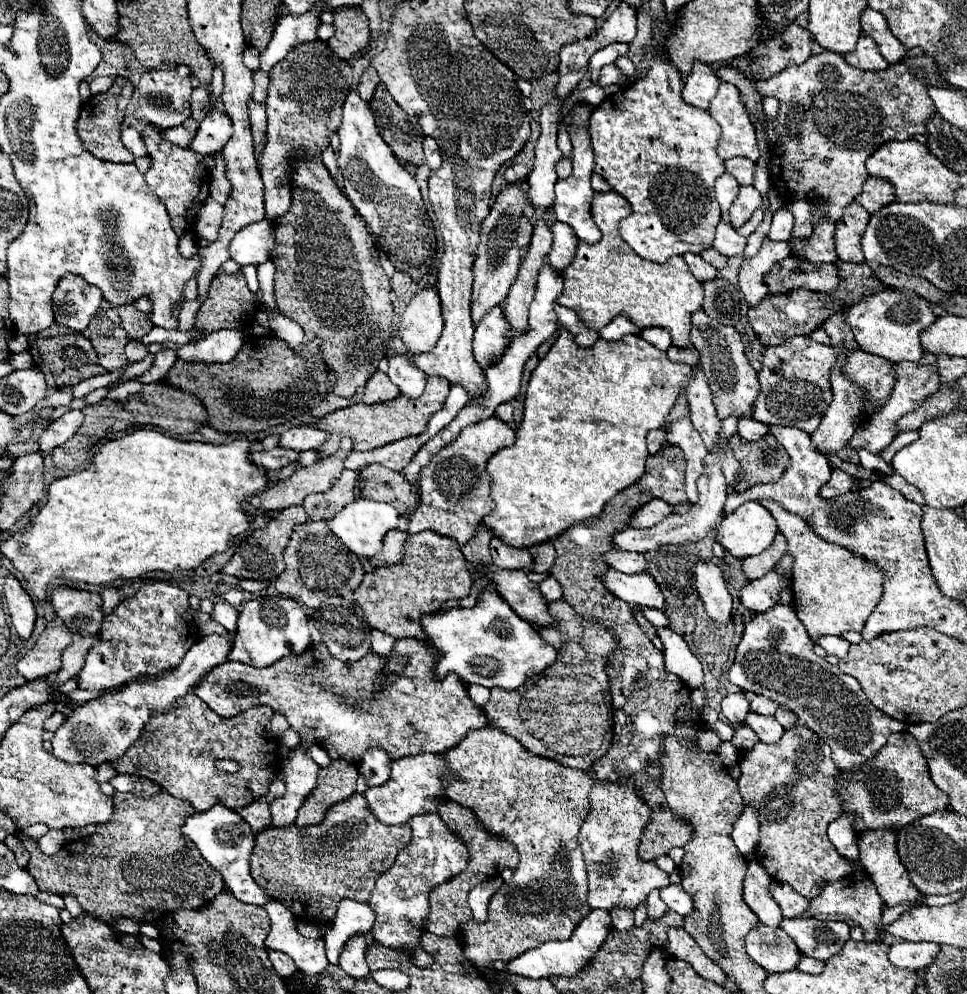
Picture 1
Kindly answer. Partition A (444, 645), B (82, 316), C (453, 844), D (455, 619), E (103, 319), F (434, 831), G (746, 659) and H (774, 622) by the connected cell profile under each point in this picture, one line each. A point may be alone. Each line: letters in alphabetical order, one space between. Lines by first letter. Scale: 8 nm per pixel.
A D
B
C F
E
G H

